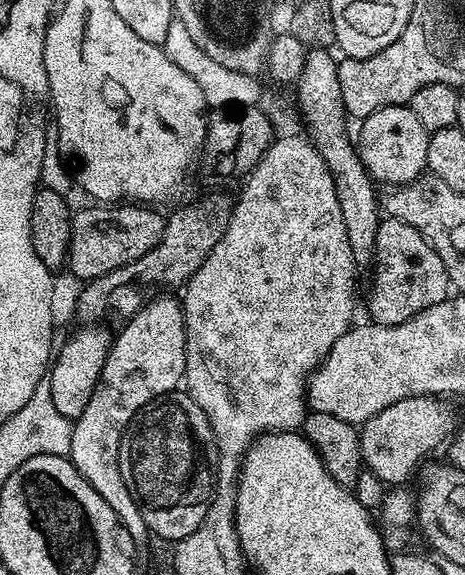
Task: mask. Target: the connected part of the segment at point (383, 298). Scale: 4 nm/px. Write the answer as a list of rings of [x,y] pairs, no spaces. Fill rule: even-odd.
[[[388,217],[381,220],[376,240],[376,282],[368,297],[368,313],[378,325],[397,325],[438,303],[449,300],[448,269],[438,251],[410,223]]]

